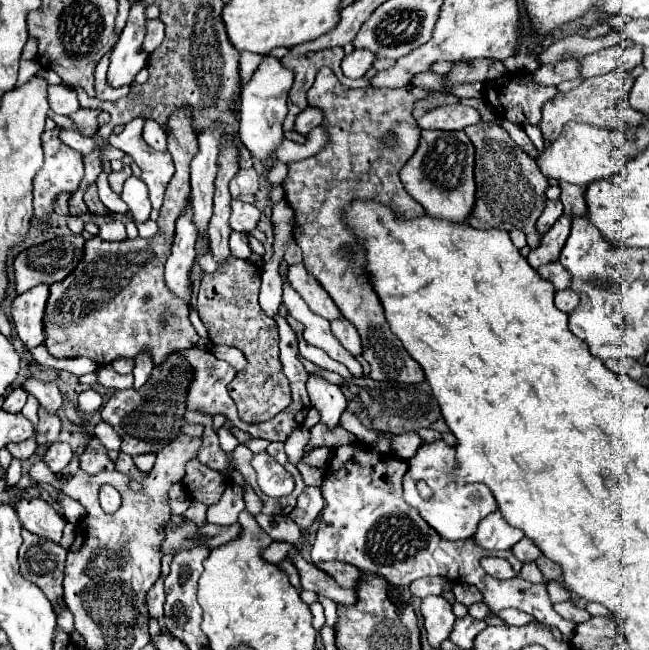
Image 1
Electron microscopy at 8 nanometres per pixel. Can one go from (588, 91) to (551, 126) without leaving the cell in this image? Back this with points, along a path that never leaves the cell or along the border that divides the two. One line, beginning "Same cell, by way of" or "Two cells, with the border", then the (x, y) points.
Same cell, by way of (567, 106)

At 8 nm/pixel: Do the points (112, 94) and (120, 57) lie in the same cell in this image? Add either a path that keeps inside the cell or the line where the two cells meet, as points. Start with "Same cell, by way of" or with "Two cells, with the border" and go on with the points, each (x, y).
Two cells, with the border (109, 54), (110, 60), (107, 72), (108, 85), (110, 85), (110, 87), (115, 88), (129, 86)

